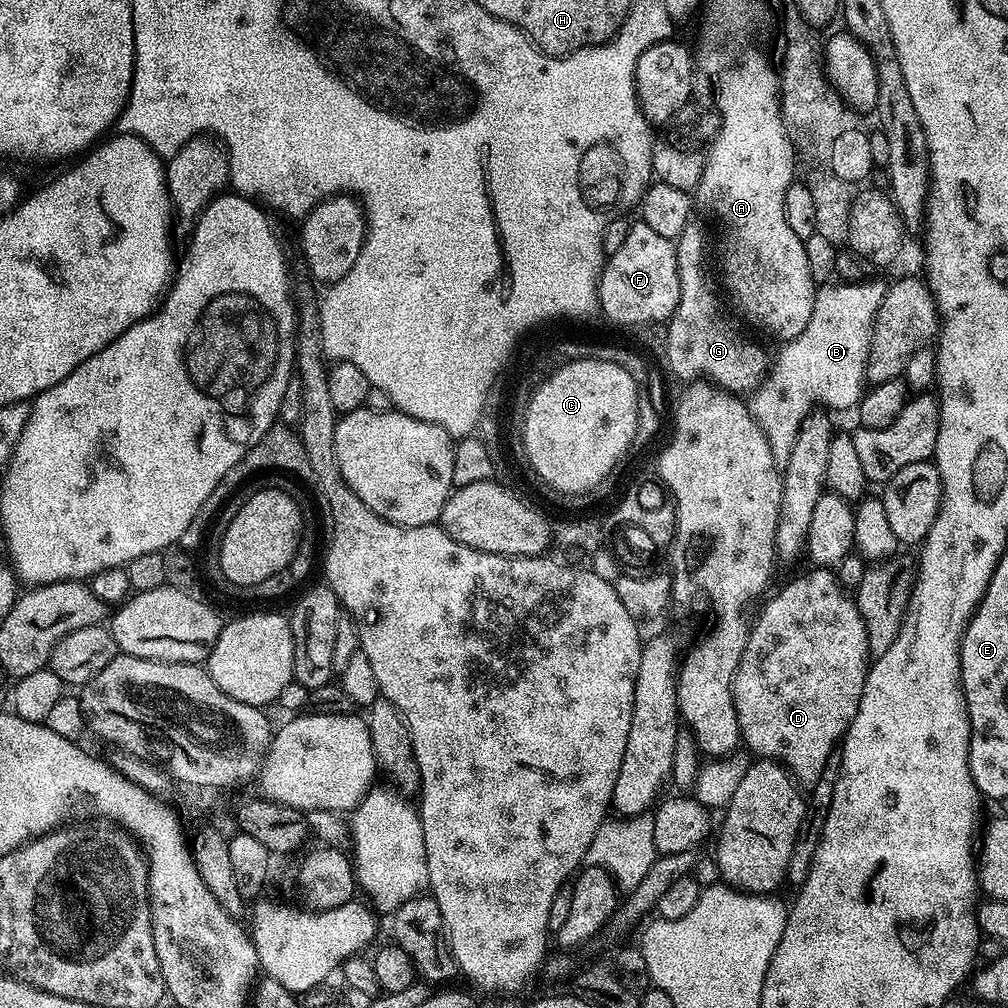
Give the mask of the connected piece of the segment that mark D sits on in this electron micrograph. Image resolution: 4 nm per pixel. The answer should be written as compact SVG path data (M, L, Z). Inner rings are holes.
M816 566L811 569L813 572L804 572L801 576L796 576L764 609L760 612L756 624L751 625L748 633L748 641L742 650L742 658L736 667L736 673L732 679L732 701L734 702L734 710L738 714L738 726L743 743L748 743L747 751L749 753L757 752L757 757L766 760L775 760L788 769L793 781L797 785L803 786L805 789L811 790L818 778L821 777L822 770L829 767L831 758L837 751L838 745L841 743L842 737L848 731L848 727L852 725L854 714L858 714L858 706L862 698L862 690L864 689L864 679L868 677L869 654L868 639L866 638L866 628L862 622L862 614L856 609L856 601L851 595L844 596L844 588L836 581L835 571L829 570L824 566Z

